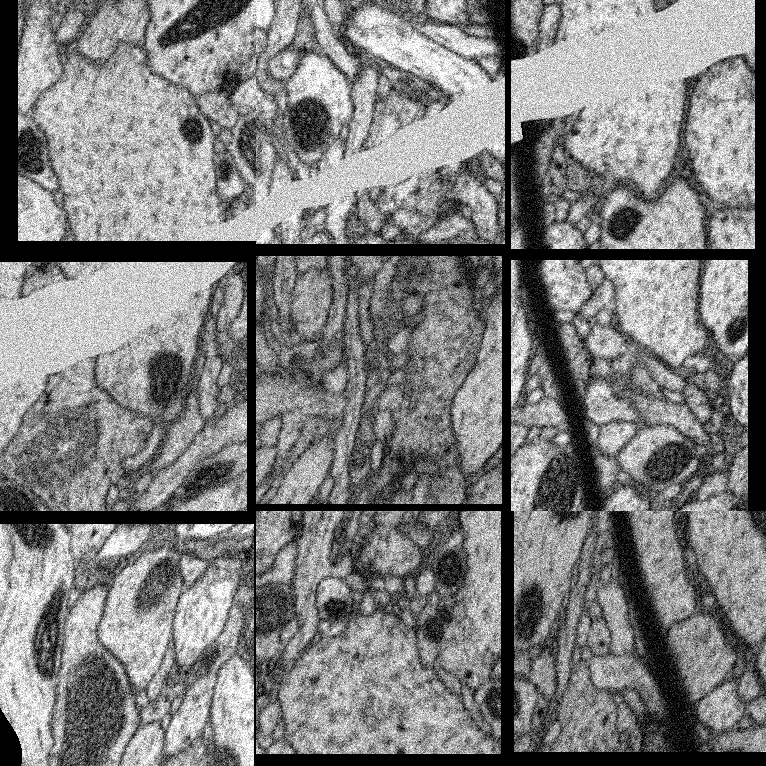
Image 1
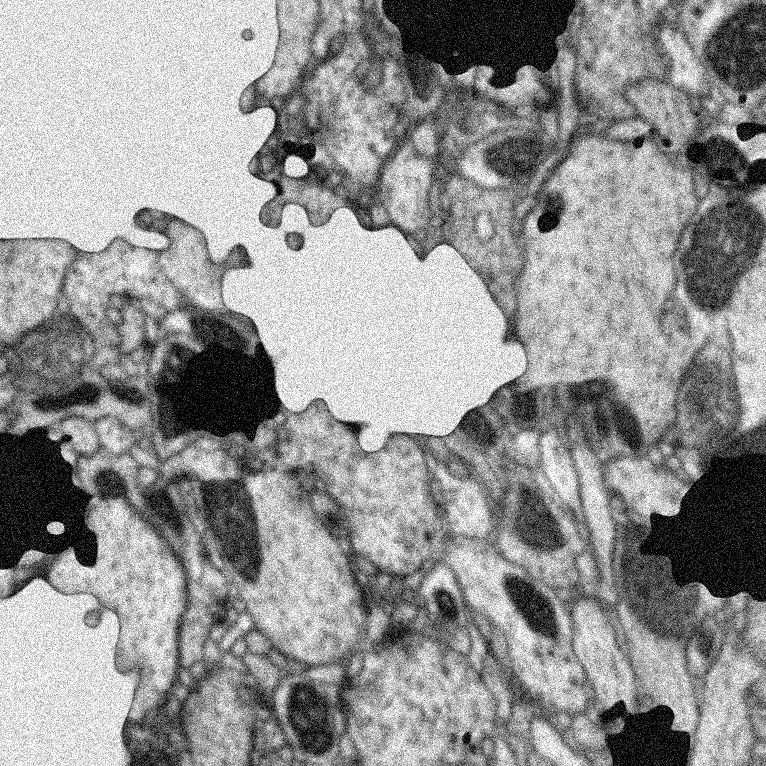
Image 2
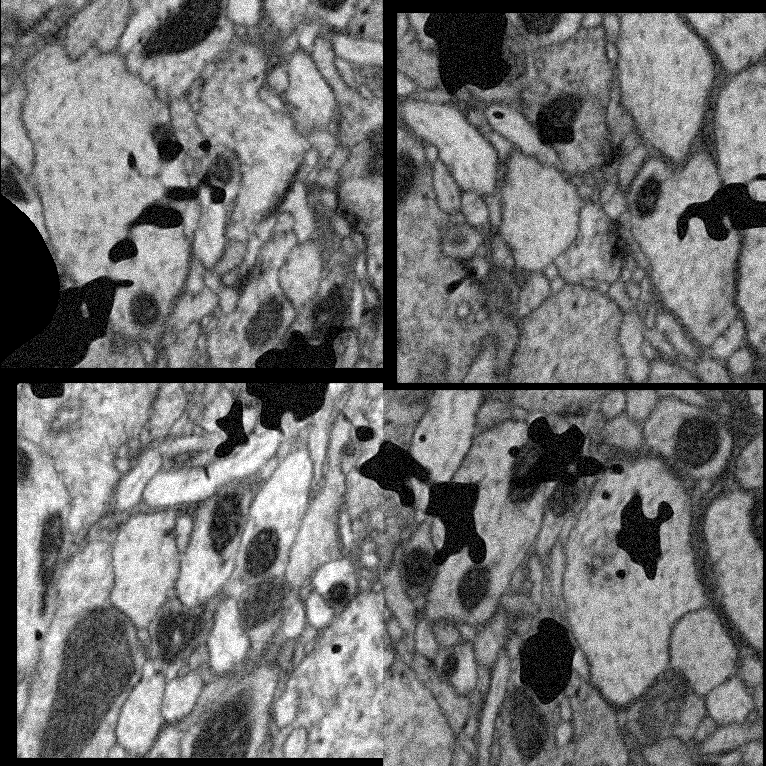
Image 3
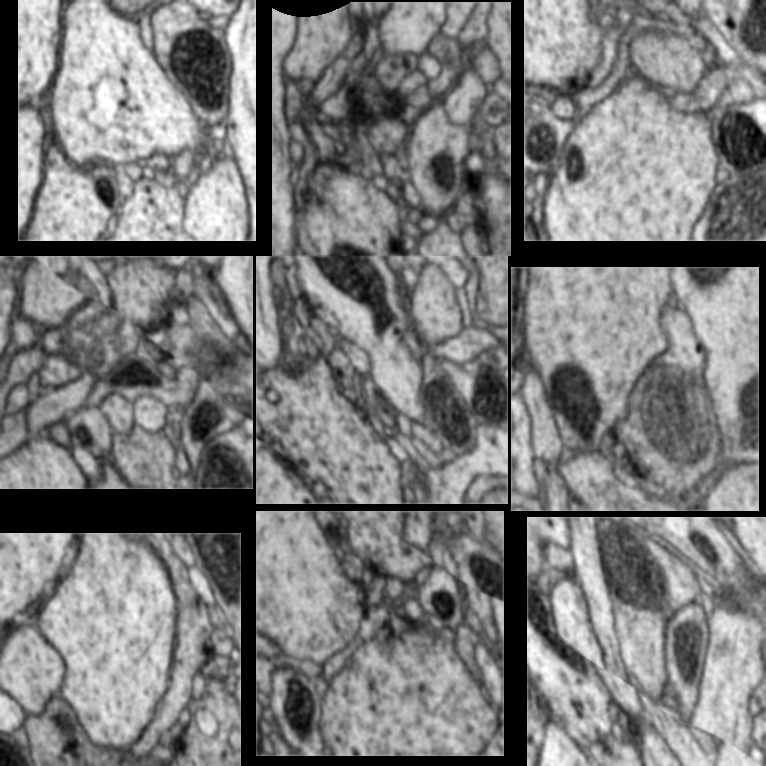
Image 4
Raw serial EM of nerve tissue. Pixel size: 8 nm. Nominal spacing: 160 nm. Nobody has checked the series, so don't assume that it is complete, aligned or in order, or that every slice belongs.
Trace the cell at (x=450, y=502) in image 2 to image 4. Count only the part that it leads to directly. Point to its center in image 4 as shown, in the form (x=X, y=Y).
(x=494, y=456)

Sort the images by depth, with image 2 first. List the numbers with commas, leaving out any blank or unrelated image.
2, 4, 1, 3

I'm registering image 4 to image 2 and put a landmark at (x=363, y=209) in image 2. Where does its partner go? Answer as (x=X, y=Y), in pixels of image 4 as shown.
(x=382, y=196)

